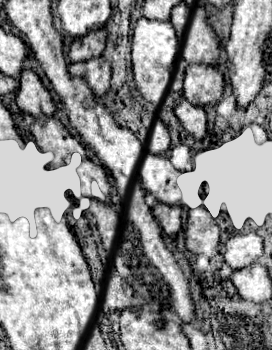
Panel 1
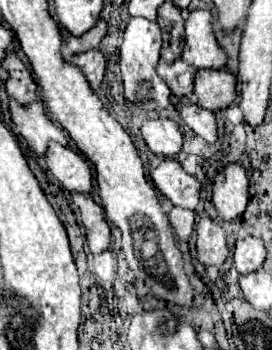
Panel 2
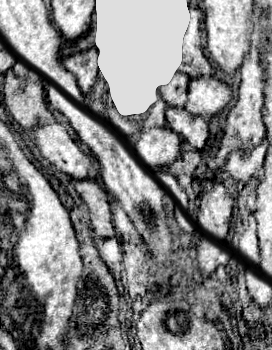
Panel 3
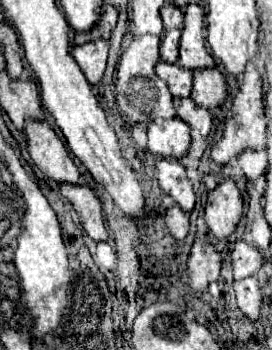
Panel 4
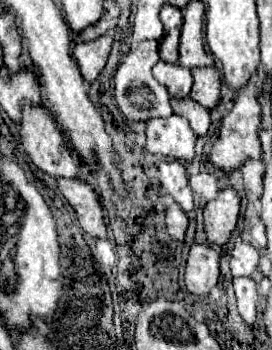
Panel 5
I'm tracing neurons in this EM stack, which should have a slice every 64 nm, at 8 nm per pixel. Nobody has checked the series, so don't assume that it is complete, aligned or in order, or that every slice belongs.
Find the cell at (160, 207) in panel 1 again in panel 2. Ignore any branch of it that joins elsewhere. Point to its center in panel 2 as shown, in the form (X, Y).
(182, 220)

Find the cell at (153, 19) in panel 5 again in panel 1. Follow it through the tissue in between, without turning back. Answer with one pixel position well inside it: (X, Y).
(157, 4)

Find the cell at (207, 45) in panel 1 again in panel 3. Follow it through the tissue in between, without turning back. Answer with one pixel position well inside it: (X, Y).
(189, 58)

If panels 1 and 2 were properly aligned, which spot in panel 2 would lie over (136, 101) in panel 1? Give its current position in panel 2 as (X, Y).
(127, 98)

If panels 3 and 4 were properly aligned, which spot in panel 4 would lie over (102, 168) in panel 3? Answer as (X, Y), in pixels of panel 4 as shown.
(93, 178)

